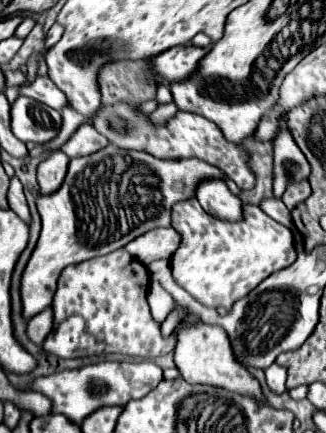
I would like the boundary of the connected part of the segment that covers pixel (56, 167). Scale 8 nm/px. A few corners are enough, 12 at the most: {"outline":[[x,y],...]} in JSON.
{"outline":[[55,150],[37,166],[41,196],[61,186],[69,158]]}

